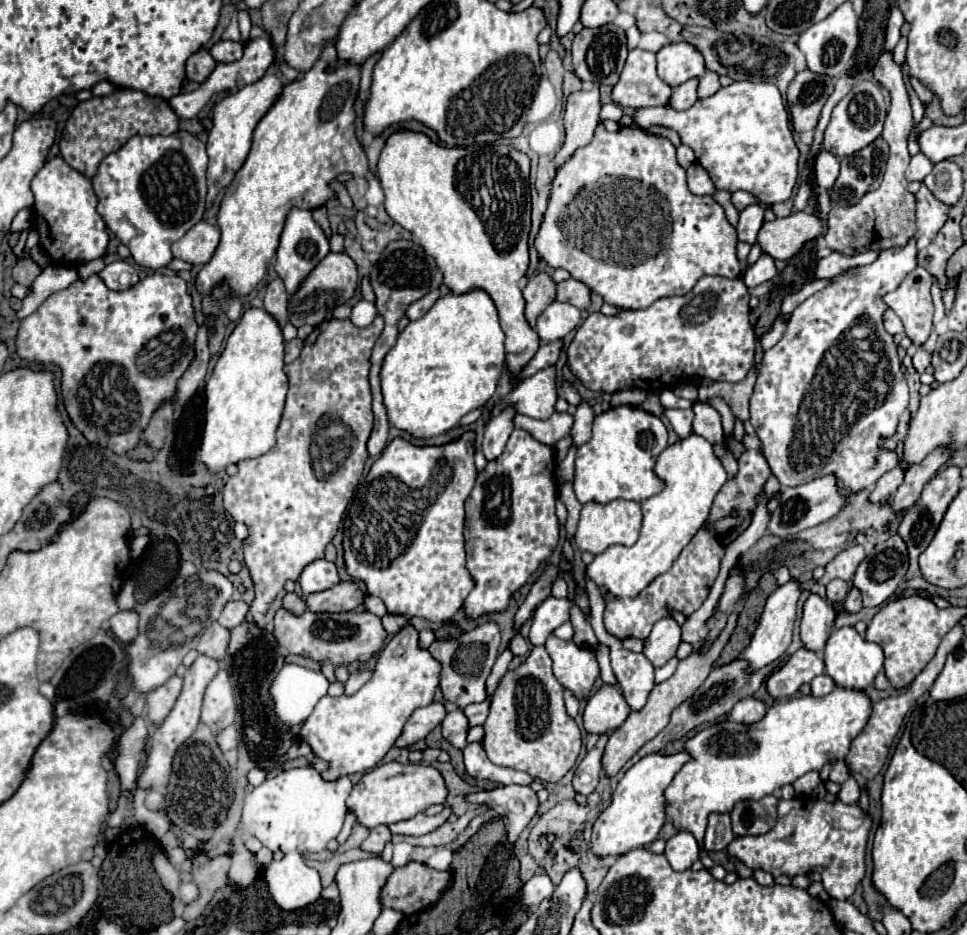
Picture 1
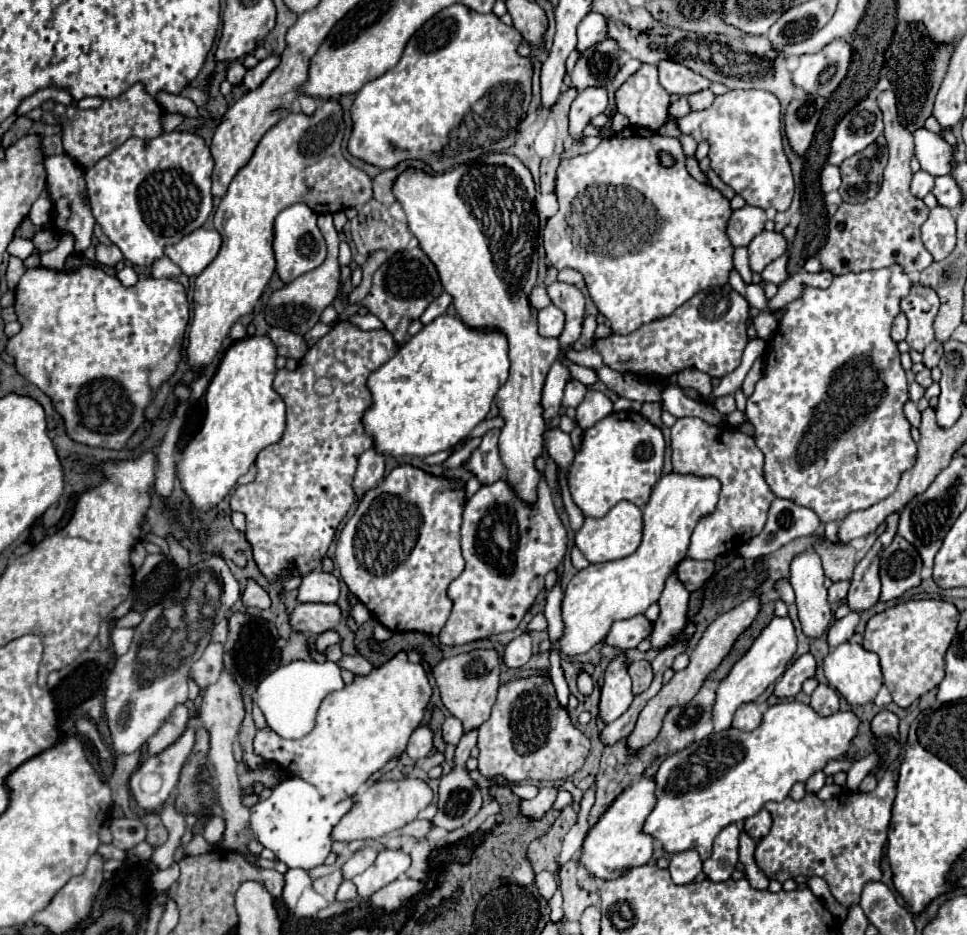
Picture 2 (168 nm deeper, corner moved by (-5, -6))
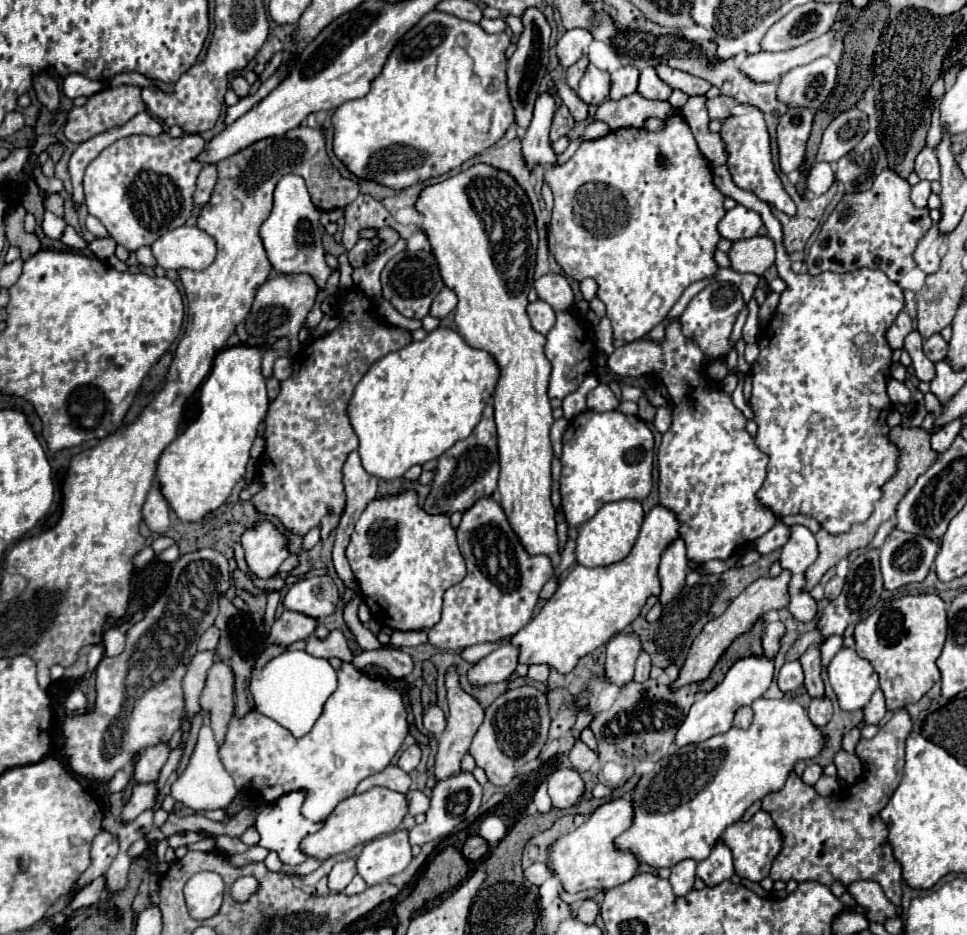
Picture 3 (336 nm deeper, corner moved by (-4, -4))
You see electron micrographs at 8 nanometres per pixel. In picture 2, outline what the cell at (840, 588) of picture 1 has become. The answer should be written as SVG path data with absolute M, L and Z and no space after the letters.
M837 581L829 587L829 603L837 603L843 601L847 597L849 591L849 581Z

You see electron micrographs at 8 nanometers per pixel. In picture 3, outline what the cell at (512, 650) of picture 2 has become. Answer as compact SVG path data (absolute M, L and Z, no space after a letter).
M504 643L468 669L468 683L474 687L484 687L488 683L504 681L514 673L516 665L518 665L518 647Z

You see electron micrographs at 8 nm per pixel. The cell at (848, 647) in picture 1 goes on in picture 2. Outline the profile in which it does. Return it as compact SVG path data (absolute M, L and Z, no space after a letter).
M841 643L835 649L829 651L829 655L823 659L823 669L825 669L825 677L829 681L829 685L833 689L837 689L851 705L865 705L871 703L877 697L877 691L883 685L883 673L881 673L881 665L879 665L879 655L875 655L873 651L863 649L857 643Z

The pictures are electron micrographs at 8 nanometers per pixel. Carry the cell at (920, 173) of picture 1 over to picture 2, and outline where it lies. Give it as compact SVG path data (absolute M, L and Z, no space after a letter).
M917 171L911 181L911 193L923 199L931 189L933 189L933 175L929 175L927 171Z

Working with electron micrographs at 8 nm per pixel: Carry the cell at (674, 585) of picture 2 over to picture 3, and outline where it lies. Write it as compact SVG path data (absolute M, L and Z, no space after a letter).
M676 537L662 553L660 559L660 585L662 585L662 595L660 603L666 605L670 603L684 587L684 579L688 573L688 557L686 557L686 547L680 537Z

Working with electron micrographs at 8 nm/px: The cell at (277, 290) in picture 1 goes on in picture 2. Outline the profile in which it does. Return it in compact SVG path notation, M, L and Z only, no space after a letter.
M271 329L269 337L277 345L277 353L283 357L301 359L307 353L307 345L303 343L301 335L295 335L295 333L289 333L283 329Z

